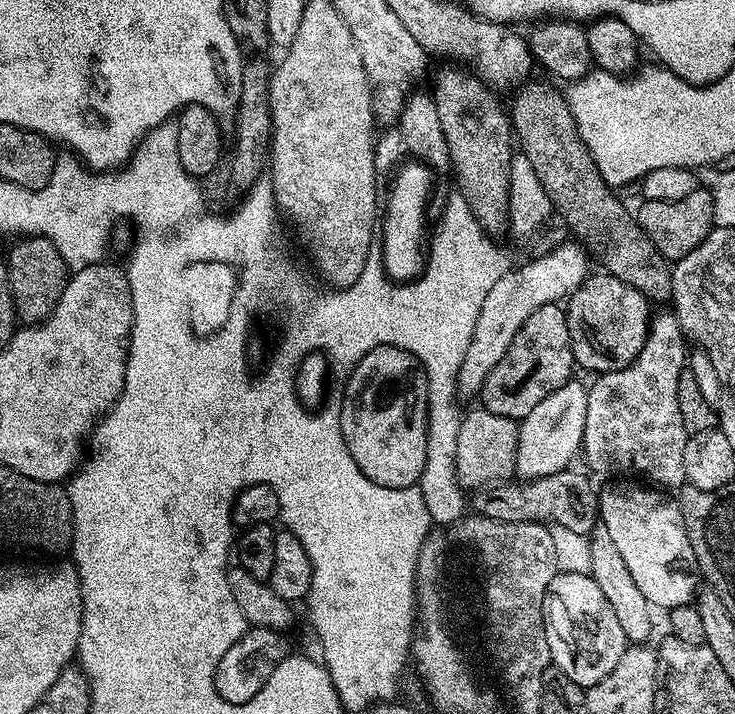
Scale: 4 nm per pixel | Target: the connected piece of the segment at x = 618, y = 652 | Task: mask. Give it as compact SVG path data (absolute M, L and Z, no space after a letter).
M557 571L544 595L544 629L552 664L585 690L602 682L630 647L614 609L606 602L606 594L598 590L598 582L586 573Z

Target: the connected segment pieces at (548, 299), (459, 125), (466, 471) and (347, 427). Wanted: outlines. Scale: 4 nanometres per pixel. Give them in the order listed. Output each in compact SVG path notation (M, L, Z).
M571 243L560 244L557 248L550 249L545 256L534 257L533 260L526 261L521 268L509 267L508 272L502 274L502 278L498 278L498 282L494 282L494 286L490 286L490 294L486 294L486 298L482 302L482 310L478 310L478 322L474 322L474 334L470 338L470 346L462 358L462 366L456 375L457 393L479 393L490 374L490 370L494 370L496 363L504 357L510 342L514 342L514 338L520 327L526 322L526 318L530 318L530 314L534 314L534 310L538 310L542 306L567 301L569 296L572 296L584 285L584 281L590 275L587 256L589 253L579 243Z
M460 68L442 69L436 76L436 89L431 89L430 95L438 110L438 122L442 122L442 134L452 159L451 171L456 171L460 183L459 195L466 198L485 232L497 234L503 228L505 231L509 219L508 183L512 177L514 133L509 113L496 101L497 93L479 75L469 72Z
M482 406L475 407L463 413L458 430L456 476L464 490L479 490L496 481L507 481L516 471L516 447L520 433L517 421L494 414Z
M378 346L367 352L347 377L344 400L339 401L340 425L346 446L358 462L358 470L378 486L410 487L417 485L426 464L428 426L428 378L416 356L394 346Z

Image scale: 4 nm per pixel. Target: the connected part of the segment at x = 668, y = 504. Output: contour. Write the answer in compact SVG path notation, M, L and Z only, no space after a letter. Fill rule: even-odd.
M640 482L628 483L632 484L608 484L599 489L599 523L610 530L614 547L622 554L634 582L638 582L649 604L667 610L693 603L698 592L698 569L679 503L673 497L671 500L663 496L668 494L655 487Z

